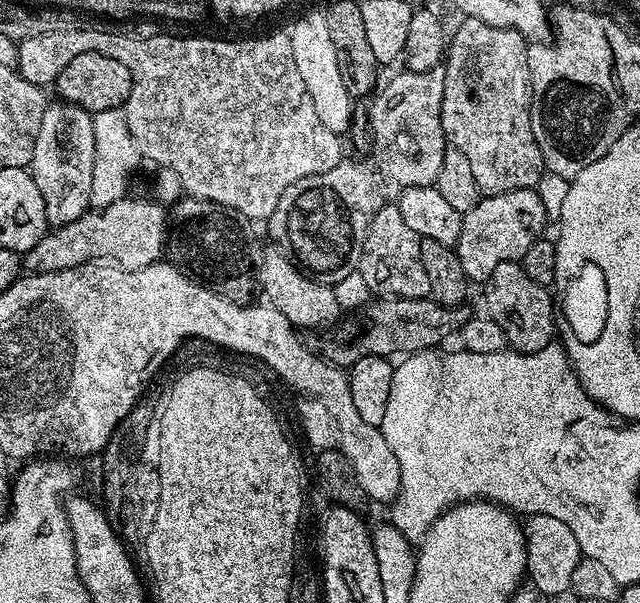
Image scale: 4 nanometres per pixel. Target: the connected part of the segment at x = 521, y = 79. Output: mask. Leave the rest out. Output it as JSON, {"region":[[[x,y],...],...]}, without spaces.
{"region":[[[464,17],[449,38],[445,55],[445,92],[441,100],[441,128],[447,145],[469,160],[469,168],[477,179],[480,195],[490,196],[510,190],[538,187],[545,167],[541,148],[533,136],[531,123],[531,81],[527,59],[528,39],[509,28],[485,24],[479,18]]]}

